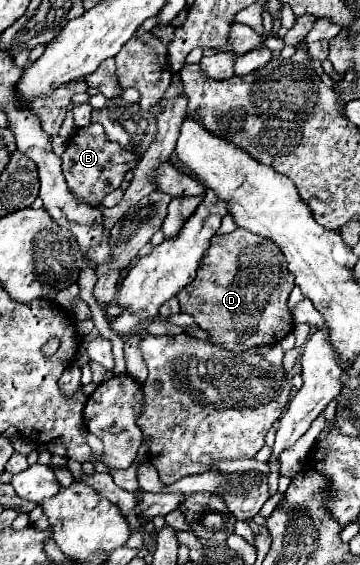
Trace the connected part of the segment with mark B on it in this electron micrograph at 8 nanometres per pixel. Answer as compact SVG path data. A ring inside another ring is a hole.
M92 123L88 127L76 129L70 137L68 147L62 153L62 173L78 201L84 201L92 207L100 207L102 199L120 187L124 175L134 169L138 161L140 157L134 157L134 153L126 153L126 149L122 149L118 143L106 141L102 125Z

